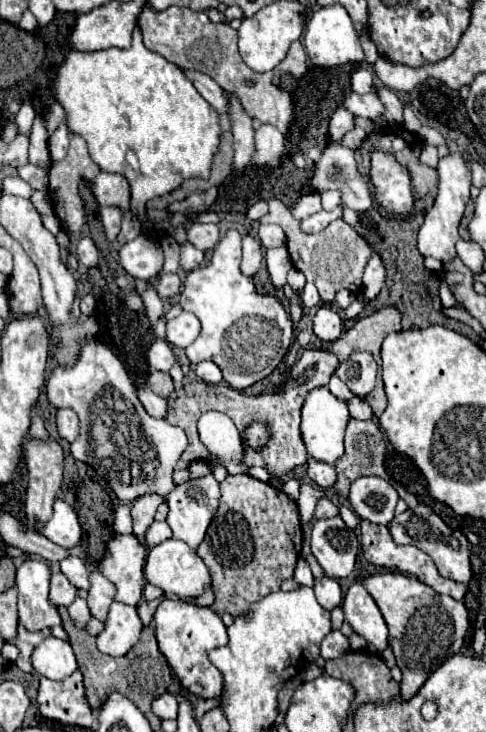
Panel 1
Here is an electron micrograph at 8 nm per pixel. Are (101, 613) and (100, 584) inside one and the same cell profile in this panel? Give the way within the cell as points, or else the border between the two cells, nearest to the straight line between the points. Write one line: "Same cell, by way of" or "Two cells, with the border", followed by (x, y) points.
Same cell, by way of (98, 600)

